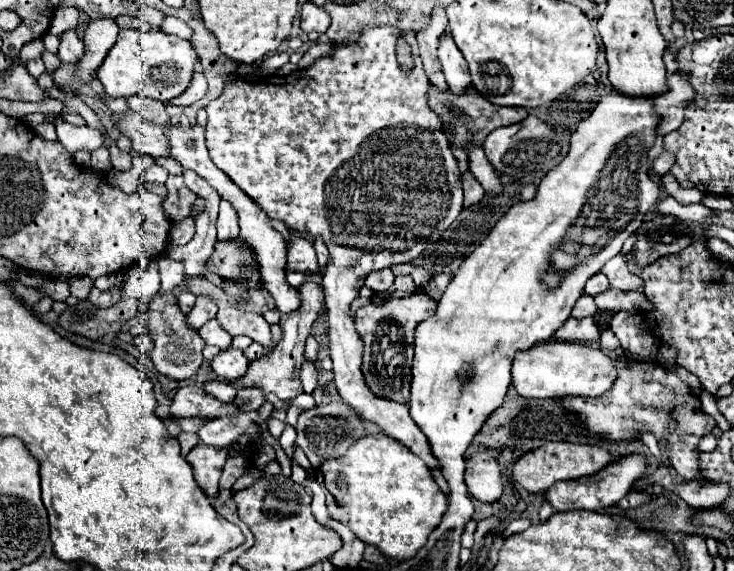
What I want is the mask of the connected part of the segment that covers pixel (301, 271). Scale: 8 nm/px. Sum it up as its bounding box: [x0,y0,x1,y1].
[286,237,316,287]

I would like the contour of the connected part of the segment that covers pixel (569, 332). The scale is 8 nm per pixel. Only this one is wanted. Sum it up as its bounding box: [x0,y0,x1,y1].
[554,317,600,341]

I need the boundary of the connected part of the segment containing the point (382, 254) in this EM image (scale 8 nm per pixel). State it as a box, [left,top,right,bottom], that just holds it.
[206,25,462,469]

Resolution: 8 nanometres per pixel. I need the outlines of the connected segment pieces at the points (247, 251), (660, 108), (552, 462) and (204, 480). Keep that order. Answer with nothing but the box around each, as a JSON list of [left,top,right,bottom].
[[208,239,262,285],[654,73,690,135],[514,443,614,493],[186,443,228,499]]

